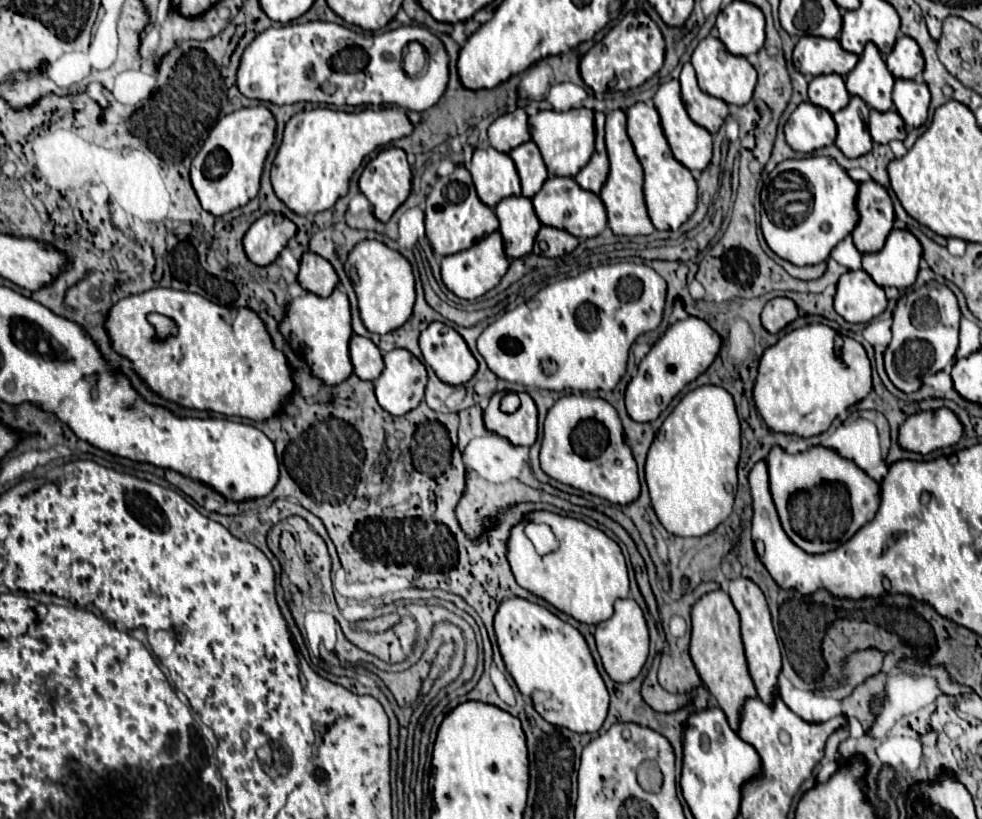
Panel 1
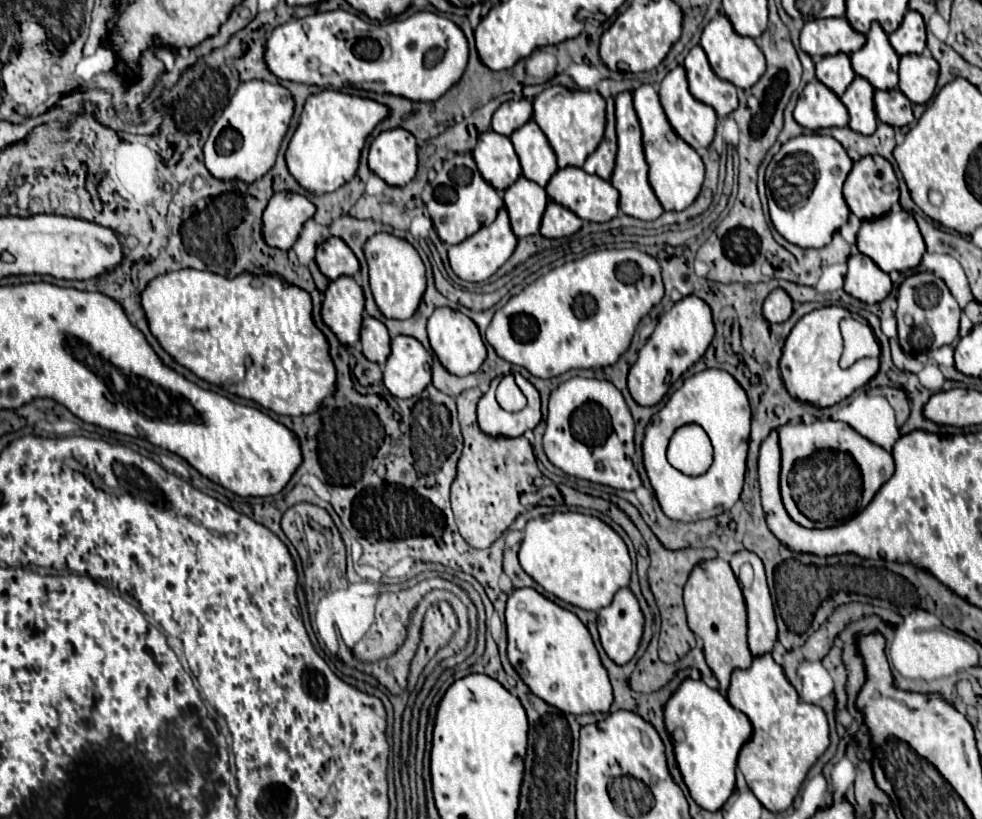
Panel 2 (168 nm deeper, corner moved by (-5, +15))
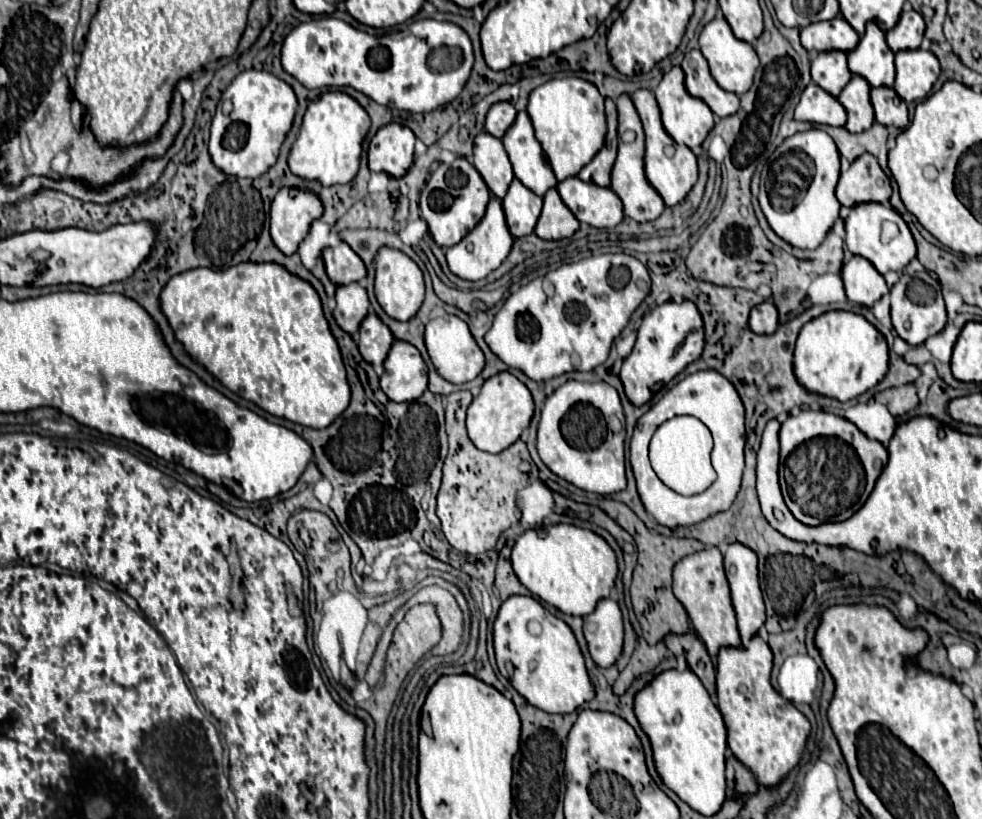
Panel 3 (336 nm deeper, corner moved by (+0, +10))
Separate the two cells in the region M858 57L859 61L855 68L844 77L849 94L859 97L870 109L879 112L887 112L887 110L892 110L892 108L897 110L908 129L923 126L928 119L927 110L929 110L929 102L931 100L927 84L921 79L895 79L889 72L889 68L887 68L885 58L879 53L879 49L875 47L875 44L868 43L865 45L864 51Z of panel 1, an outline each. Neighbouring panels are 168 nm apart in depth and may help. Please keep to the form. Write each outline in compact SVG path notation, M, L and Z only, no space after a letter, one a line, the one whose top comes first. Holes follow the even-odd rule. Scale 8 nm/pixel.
M868 43L855 68L844 77L847 91L857 96L870 109L887 112L894 107L892 91L895 78L875 44Z
M896 79L892 99L893 109L897 110L908 129L920 128L927 122L931 96L929 87L921 79Z

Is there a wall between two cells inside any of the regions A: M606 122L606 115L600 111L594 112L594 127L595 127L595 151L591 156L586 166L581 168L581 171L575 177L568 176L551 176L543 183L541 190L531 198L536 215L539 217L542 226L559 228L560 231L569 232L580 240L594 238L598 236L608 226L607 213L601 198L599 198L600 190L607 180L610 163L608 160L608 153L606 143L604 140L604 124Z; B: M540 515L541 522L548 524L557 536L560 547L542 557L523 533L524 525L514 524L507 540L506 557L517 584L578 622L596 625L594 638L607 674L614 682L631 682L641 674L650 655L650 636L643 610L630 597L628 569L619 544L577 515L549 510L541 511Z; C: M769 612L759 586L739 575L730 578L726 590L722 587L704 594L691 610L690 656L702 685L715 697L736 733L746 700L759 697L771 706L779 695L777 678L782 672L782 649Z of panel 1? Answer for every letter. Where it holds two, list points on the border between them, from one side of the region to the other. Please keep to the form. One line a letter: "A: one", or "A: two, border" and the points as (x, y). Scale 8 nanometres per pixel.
A: two, border (574, 177), (574, 180), (581, 187), (588, 191), (593, 191), (597, 195)
B: two, border (629, 597), (619, 597), (613, 603), (613, 613), (596, 625)
C: two, border (726, 589), (730, 602), (739, 616), (739, 633), (746, 665), (758, 696)

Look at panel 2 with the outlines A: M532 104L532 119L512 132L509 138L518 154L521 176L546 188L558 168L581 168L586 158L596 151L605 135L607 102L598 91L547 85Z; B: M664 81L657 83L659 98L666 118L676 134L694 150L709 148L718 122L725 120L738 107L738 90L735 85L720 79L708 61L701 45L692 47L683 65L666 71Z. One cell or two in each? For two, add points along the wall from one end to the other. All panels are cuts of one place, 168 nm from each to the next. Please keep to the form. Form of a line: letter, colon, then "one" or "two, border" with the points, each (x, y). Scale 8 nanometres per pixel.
A: two, border (532, 118), (546, 137), (559, 167)
B: two, border (683, 65), (689, 92), (698, 100), (709, 104), (713, 108), (718, 121)

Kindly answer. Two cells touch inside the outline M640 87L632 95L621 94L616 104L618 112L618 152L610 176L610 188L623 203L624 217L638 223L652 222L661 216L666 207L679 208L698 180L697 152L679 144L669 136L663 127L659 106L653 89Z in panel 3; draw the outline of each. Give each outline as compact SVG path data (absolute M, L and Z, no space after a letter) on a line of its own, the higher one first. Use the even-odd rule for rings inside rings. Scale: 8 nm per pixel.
M640 87L630 95L637 114L639 114L645 135L644 172L647 181L656 192L663 198L666 207L679 208L687 198L698 180L698 157L697 152L687 146L679 144L669 136L663 127L659 106L653 89L642 90Z
M621 94L616 104L618 112L618 152L610 176L610 188L623 203L624 217L638 223L652 222L661 216L666 206L663 198L649 184L644 172L645 135L642 122L628 94Z

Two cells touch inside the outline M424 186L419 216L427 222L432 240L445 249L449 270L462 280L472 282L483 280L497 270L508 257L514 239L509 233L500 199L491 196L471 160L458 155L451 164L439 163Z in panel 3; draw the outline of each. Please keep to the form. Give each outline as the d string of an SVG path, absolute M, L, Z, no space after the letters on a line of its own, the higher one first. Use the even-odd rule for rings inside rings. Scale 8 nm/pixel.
M458 155L451 164L439 163L424 186L420 195L419 216L427 222L432 240L442 249L455 246L467 237L485 216L491 193L469 158L465 160Z
M491 196L485 216L483 216L479 225L475 226L471 233L467 234L467 237L460 240L455 246L445 249L448 268L462 280L472 282L483 280L488 274L501 266L508 257L513 242L514 239L509 233L500 199Z

